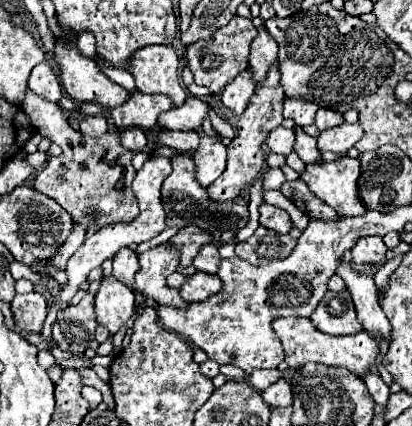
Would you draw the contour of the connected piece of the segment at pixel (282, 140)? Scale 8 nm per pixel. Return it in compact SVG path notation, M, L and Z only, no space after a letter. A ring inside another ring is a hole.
M279 126L279 128L275 128L275 130L267 136L265 144L269 146L271 152L287 156L287 154L293 150L293 144L295 144L295 130L287 130L287 128Z

